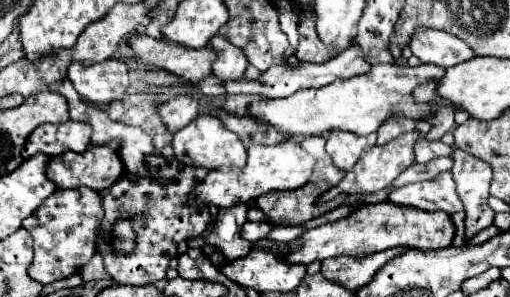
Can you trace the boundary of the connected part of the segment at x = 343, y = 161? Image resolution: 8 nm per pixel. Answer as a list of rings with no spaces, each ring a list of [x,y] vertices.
[[[329,131],[327,153],[333,157],[333,163],[339,169],[349,171],[359,161],[361,153],[375,145],[375,139],[377,139],[377,133],[359,137],[355,133],[347,133],[347,131]]]

